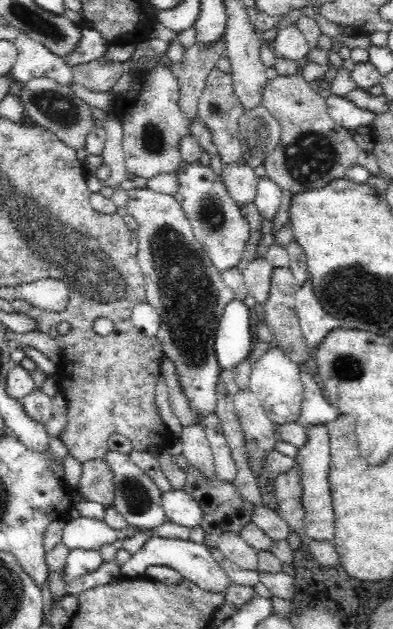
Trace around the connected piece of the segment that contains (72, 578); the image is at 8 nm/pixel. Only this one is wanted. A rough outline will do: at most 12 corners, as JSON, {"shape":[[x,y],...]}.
{"shape":[[95,549],[70,550],[58,575],[65,593],[52,597],[50,609],[62,605],[75,581],[104,564]]}

